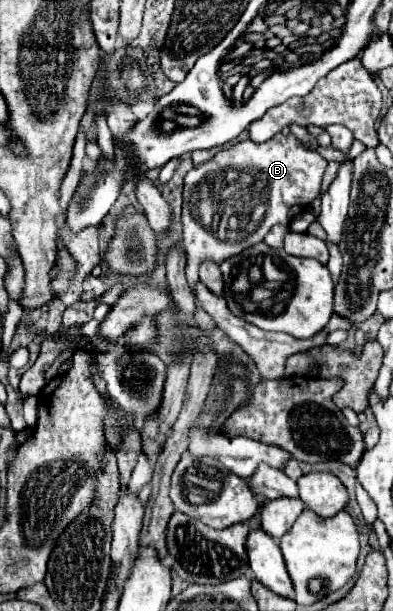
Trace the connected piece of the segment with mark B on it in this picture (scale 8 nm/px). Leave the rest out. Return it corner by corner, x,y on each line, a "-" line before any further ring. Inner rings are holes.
283,133
265,143
253,143
249,139
239,141
217,153
211,161
193,167
185,175
181,213
183,247
187,251
185,274
190,289
193,290
199,281
199,265
205,259
221,265
233,255
239,255
241,251
263,241
273,225
289,225
297,213
305,211
305,207
309,207
321,191
325,167
325,159
317,151
305,149
293,135
-
231,189
237,193
243,189
243,205
249,209
241,231
229,229
229,217
237,213
233,205
239,205
239,195
231,195

